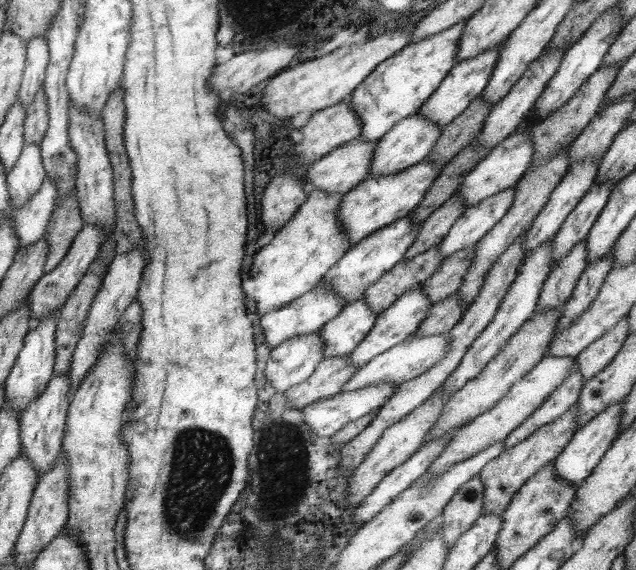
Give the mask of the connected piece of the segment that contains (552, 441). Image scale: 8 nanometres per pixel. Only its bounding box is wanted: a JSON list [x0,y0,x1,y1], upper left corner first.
[480,404,577,515]

